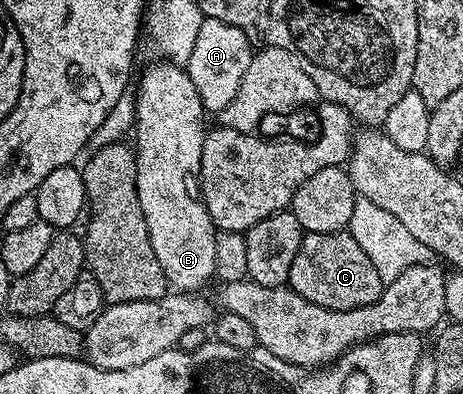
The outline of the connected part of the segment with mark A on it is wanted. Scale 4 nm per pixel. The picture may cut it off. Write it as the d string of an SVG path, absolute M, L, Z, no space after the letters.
M217 19L202 21L186 70L190 81L194 81L194 89L198 89L205 112L219 113L226 109L226 105L230 105L230 101L234 101L253 54L254 44L246 37L246 33L242 33L242 29Z

